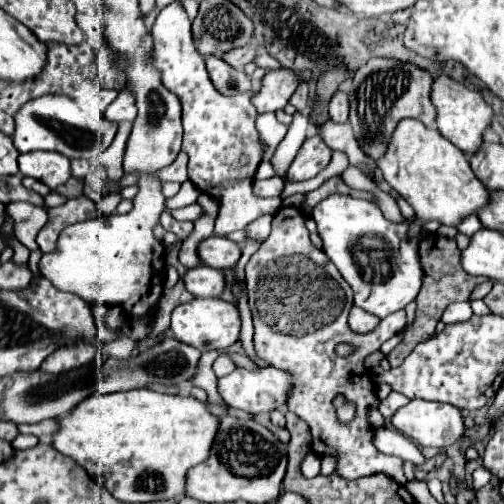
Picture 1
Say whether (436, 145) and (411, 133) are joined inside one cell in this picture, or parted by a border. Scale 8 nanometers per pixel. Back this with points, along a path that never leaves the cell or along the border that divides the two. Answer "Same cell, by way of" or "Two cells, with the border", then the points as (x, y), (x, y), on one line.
Same cell, by way of (426, 136)

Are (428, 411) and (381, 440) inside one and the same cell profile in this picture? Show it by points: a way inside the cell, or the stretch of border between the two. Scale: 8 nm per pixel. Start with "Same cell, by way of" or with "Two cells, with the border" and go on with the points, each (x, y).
Two cells, with the border (389, 425), (392, 426), (394, 429), (397, 429), (399, 432), (401, 432), (403, 436), (406, 436), (408, 439), (411, 439), (423, 451)

